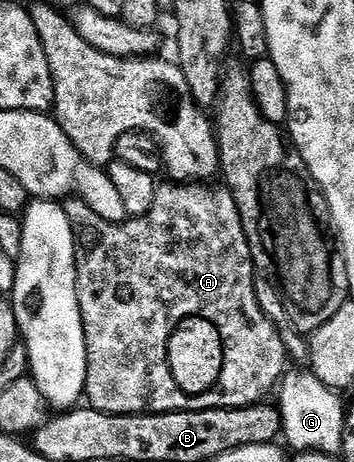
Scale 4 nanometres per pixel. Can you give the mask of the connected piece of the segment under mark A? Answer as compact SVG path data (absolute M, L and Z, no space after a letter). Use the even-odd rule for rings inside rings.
M167 185L161 186L156 192L156 200L150 210L139 217L129 218L123 223L111 223L104 221L102 217L94 213L89 205L80 197L72 197L63 204L66 217L72 226L72 232L76 238L76 288L80 298L80 312L82 313L82 325L86 337L86 353L88 354L88 380L84 386L87 406L93 411L105 411L107 415L150 415L166 413L167 411L207 411L209 407L255 407L258 403L267 400L268 395L275 392L282 378L288 371L290 363L288 351L282 341L276 326L262 313L256 296L255 280L256 270L252 254L250 253L249 241L242 225L242 217L238 213L238 205L234 201L231 191L206 191L202 185ZM156 299L168 299L172 307L180 303L180 311L184 311L182 321L207 322L218 329L219 336L224 339L226 355L220 358L217 364L218 381L214 390L205 395L191 395L178 387L177 381L170 367L170 361L166 363L152 363L152 347L160 351L160 347L170 345L168 331L156 331Z

